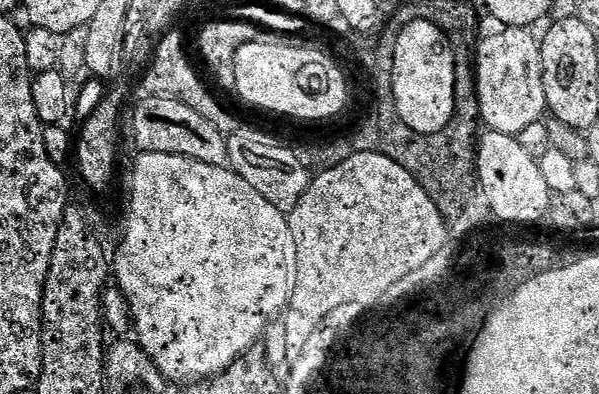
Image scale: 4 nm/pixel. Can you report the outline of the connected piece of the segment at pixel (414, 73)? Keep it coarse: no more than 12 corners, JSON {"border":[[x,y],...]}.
{"border":[[413,18],[394,46],[393,102],[410,130],[458,103],[449,37]]}

